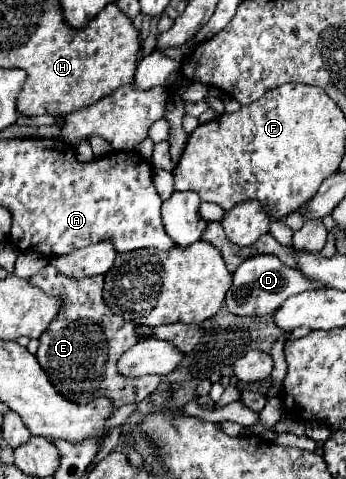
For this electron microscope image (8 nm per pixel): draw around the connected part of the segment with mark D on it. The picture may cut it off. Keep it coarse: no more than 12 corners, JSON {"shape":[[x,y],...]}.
{"shape":[[275,255],[237,267],[225,307],[271,315],[287,297],[323,289]]}

